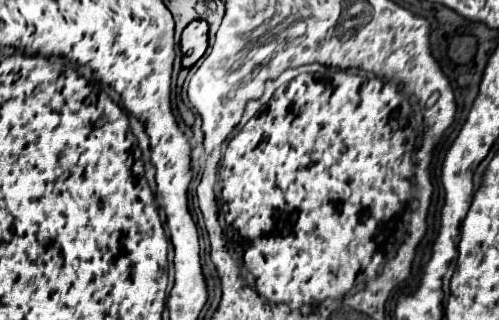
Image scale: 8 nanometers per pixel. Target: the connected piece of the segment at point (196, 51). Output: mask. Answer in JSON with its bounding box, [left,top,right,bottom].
[180,19,208,67]

